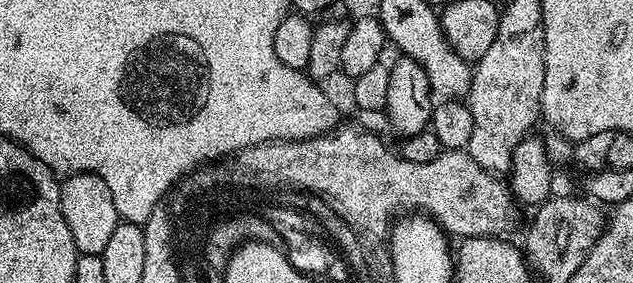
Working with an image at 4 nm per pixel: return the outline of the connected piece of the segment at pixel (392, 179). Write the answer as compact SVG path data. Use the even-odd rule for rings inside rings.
M340 123L331 132L304 141L270 141L265 145L254 145L242 150L237 160L243 169L267 169L273 177L281 177L287 184L285 186L322 197L334 206L336 213L352 229L367 237L371 236L371 239L386 238L397 219L415 214L430 217L442 227L444 233L455 239L498 237L506 234L506 229L514 223L517 202L511 195L510 184L502 176L485 171L485 167L477 164L466 151L444 149L437 159L429 163L409 163L394 148L387 149L386 143L379 137L382 136L378 132L364 129L358 123Z

